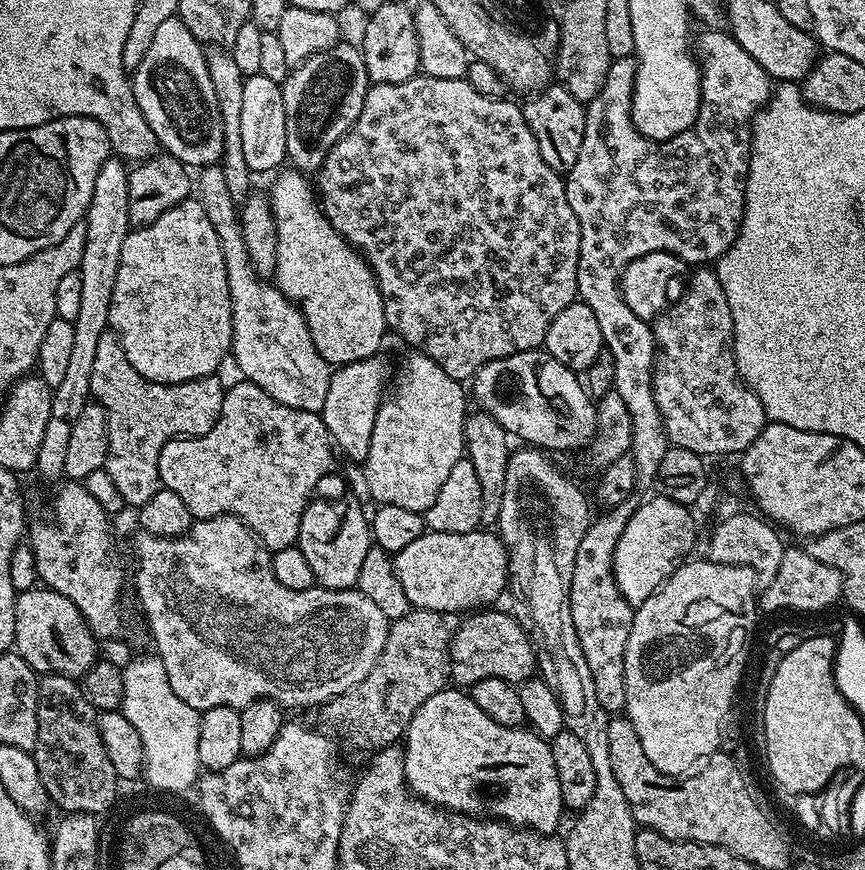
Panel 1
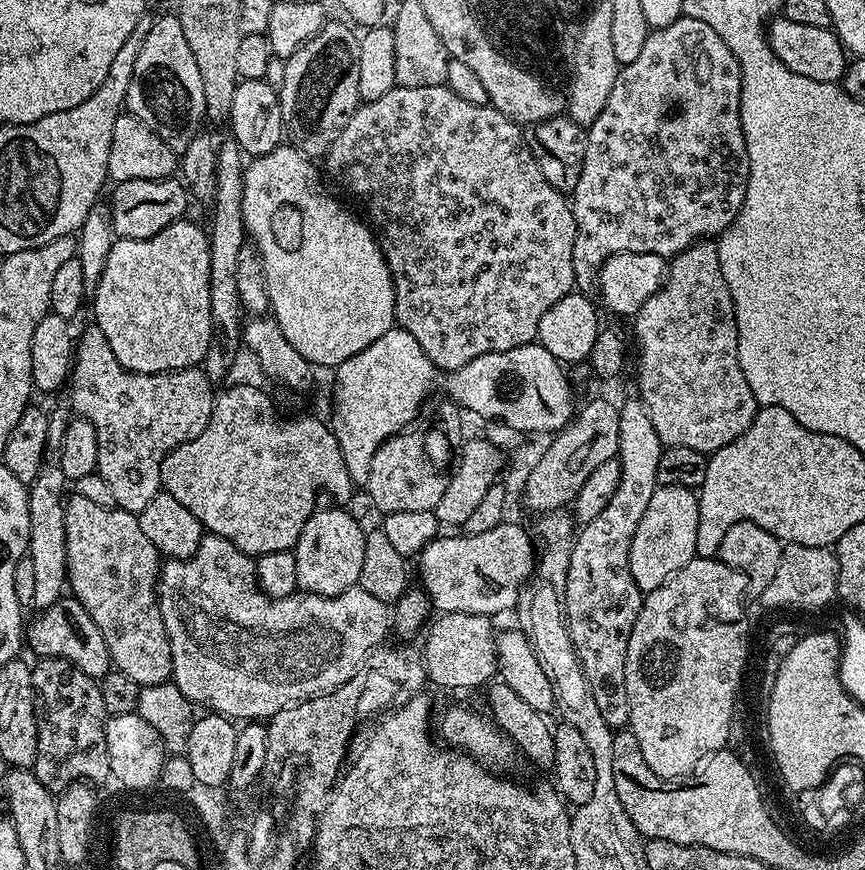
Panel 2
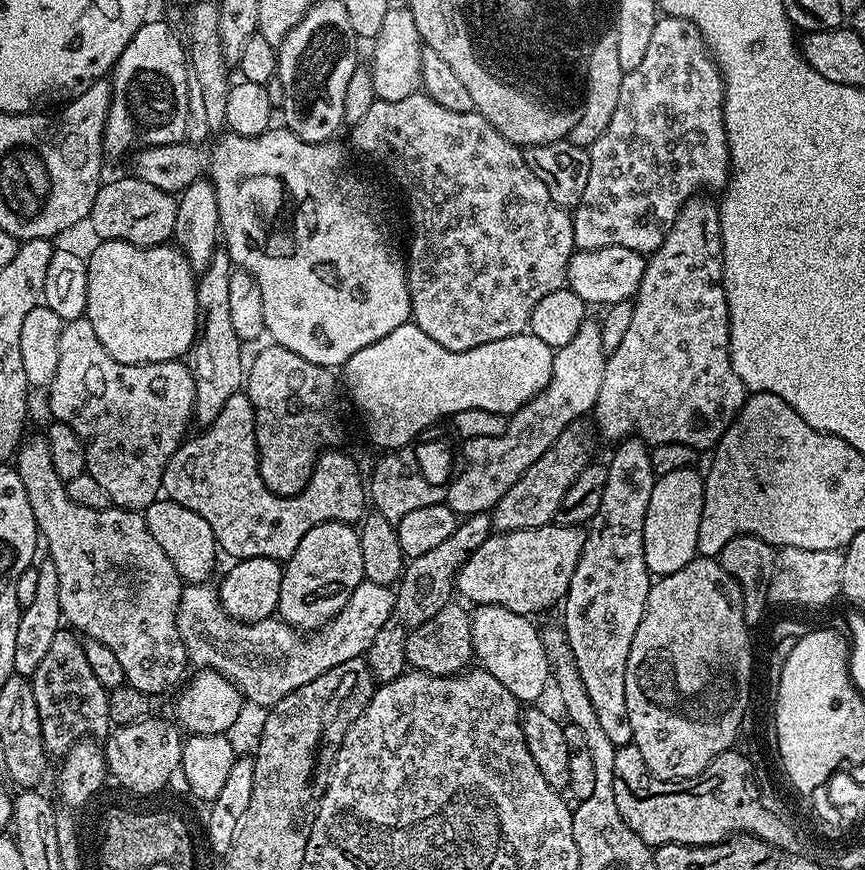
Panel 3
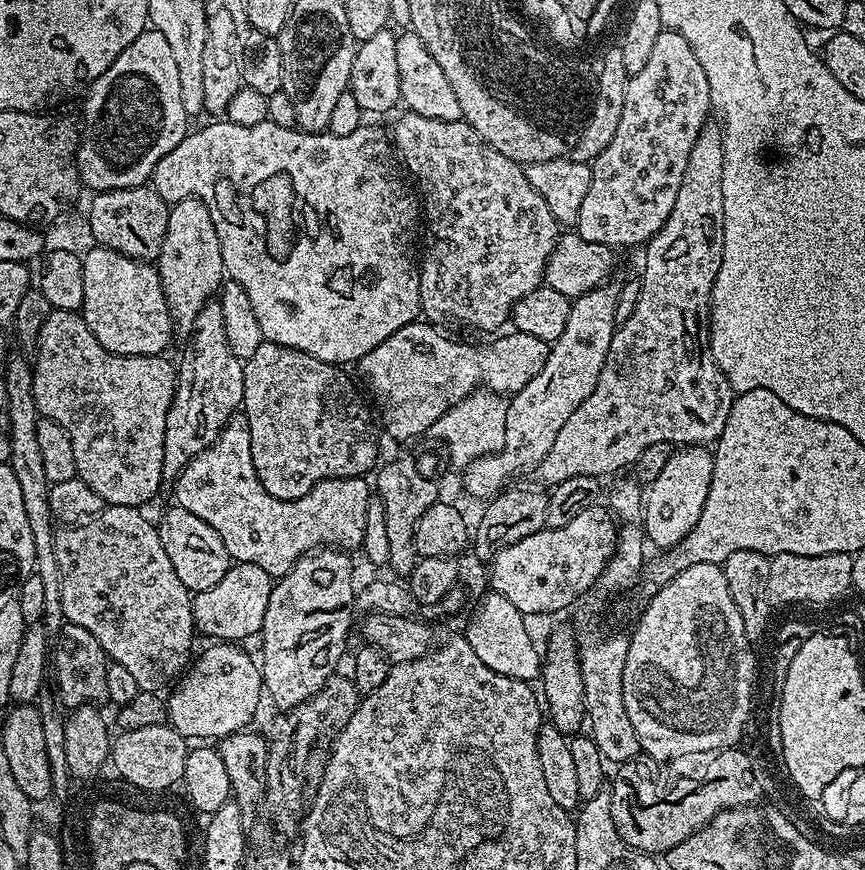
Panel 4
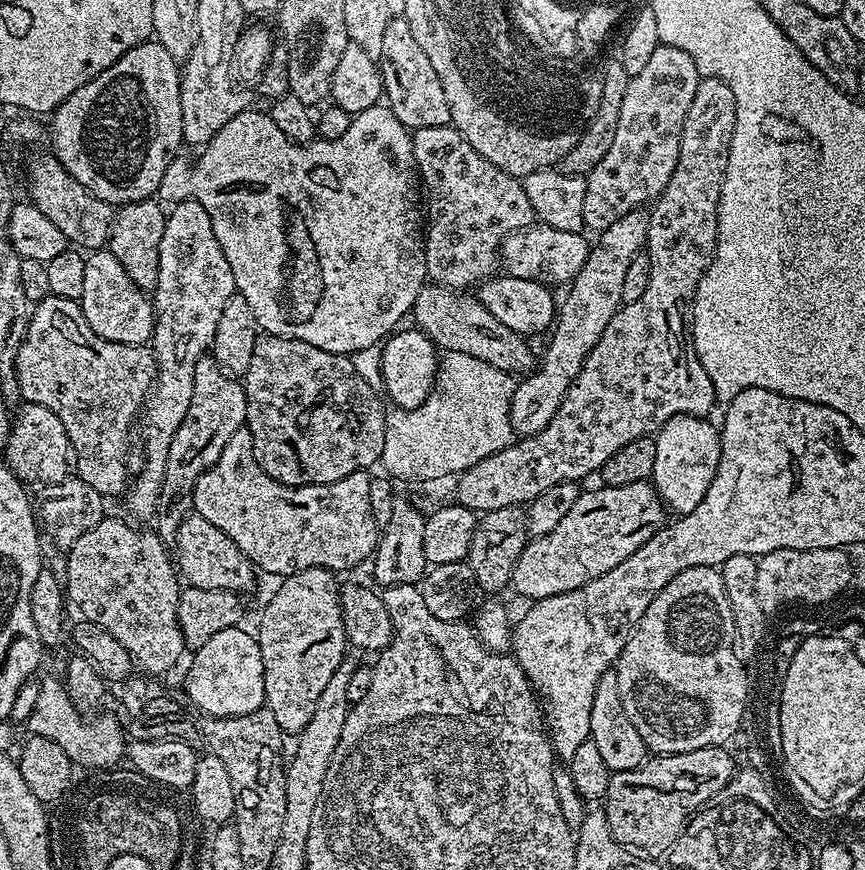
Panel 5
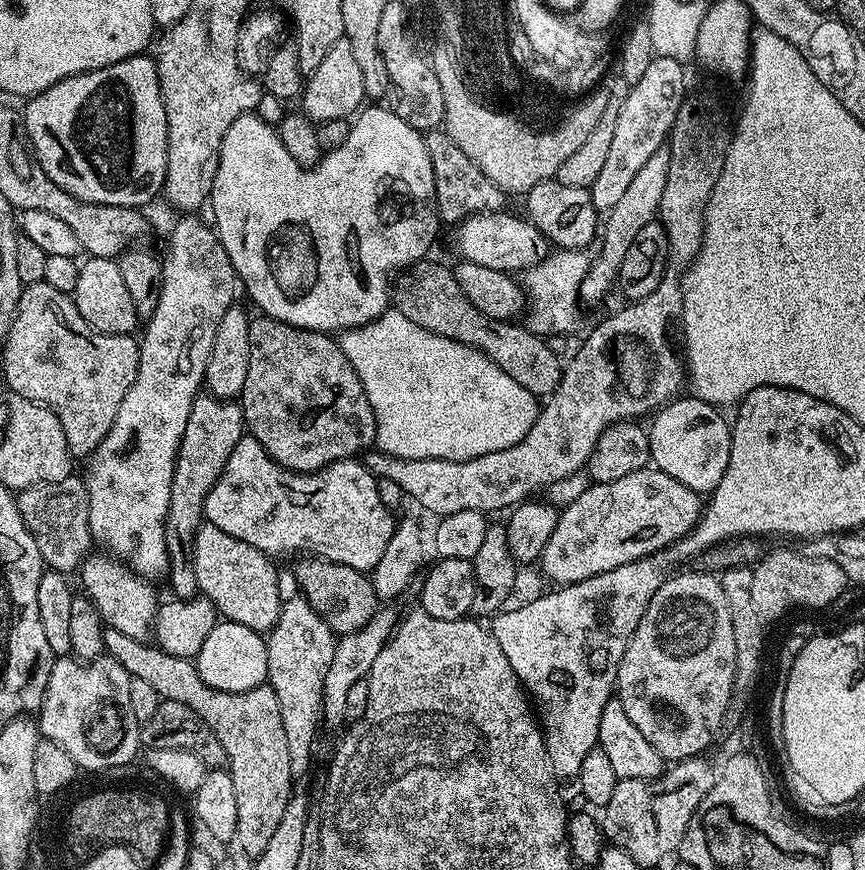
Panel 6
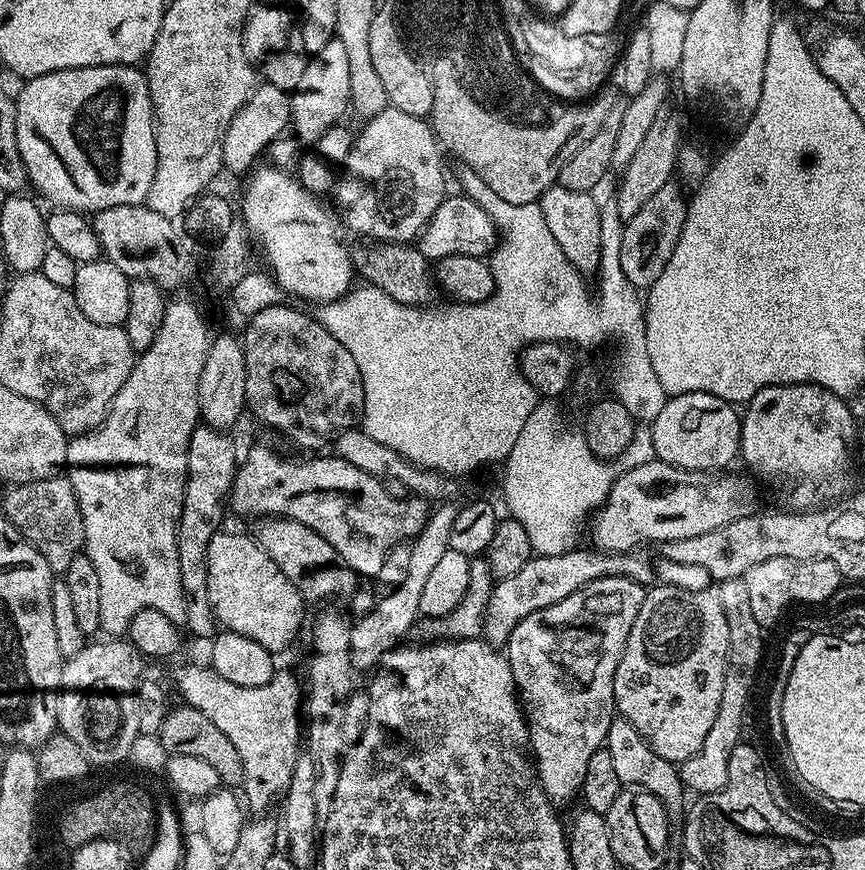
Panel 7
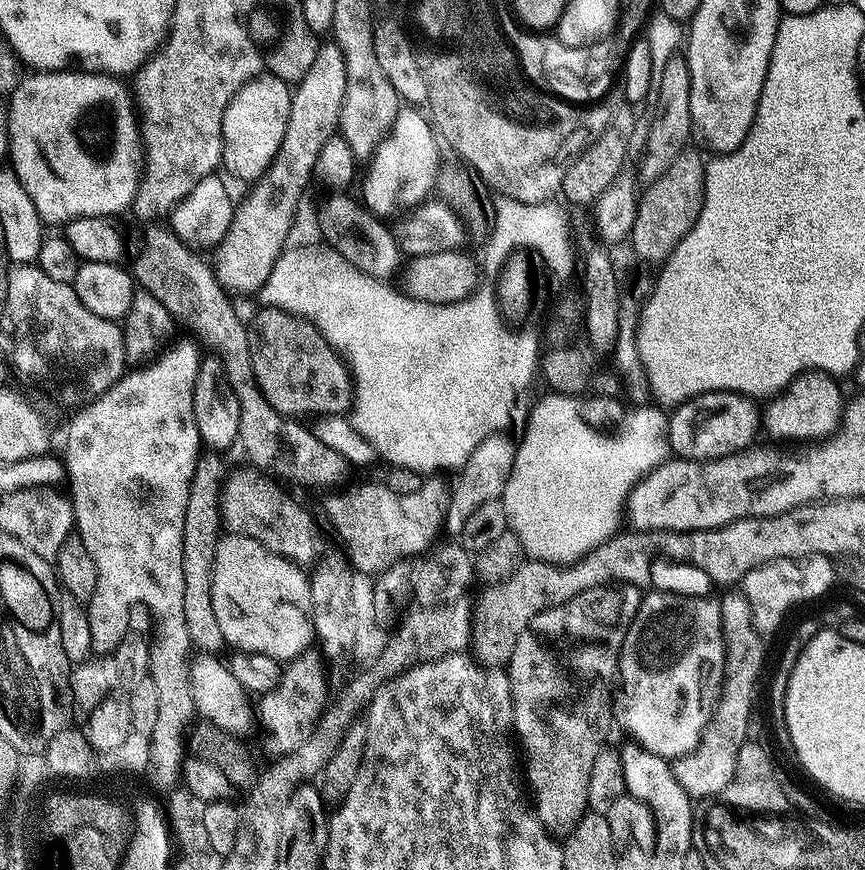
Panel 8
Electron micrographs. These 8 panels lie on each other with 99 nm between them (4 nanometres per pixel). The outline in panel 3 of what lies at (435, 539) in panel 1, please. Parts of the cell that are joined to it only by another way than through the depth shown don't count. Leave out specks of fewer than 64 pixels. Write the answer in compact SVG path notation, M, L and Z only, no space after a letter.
M555 522L540 528L496 532L461 564L454 581L455 591L459 595L461 592L465 601L473 600L473 605L497 604L527 617L551 604L559 605L568 593L570 578L574 578L585 535L583 527Z

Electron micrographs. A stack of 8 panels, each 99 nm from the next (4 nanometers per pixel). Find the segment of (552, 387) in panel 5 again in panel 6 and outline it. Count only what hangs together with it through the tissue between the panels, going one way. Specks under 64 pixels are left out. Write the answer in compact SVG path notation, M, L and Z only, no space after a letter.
M667 147L659 148L650 159L638 170L638 175L630 182L630 187L622 194L618 206L607 209L605 218L602 220L602 239L599 241L600 253L595 253L590 270L586 278L582 280L580 287L580 299L585 305L596 304L617 283L620 275L620 267L626 252L630 246L634 246L634 240L642 228L657 219L662 193L666 186L666 178L670 171L670 154Z

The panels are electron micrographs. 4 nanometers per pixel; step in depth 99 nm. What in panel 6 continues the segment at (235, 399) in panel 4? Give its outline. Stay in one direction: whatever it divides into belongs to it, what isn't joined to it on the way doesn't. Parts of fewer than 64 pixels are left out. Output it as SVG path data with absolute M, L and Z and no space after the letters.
M201 394L197 396L194 406L190 406L190 418L186 418L186 430L182 430L182 442L174 462L174 482L170 482L170 510L166 514L166 584L172 587L171 595L177 600L193 600L200 592L192 565L192 543L200 525L205 523L206 494L210 494L214 482L218 482L226 466L226 458L230 458L230 450L238 446L245 432L244 409L239 403L220 400L211 394Z

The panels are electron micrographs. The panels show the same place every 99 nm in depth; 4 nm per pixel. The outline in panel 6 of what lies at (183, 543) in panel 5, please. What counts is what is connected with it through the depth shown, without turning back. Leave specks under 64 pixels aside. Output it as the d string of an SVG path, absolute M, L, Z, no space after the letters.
M207 522L200 525L192 543L192 565L194 574L198 578L200 592L215 608L222 606L228 600L236 600L236 610L238 610L238 600L270 600L270 610L280 610L282 603L280 580L276 577L276 568L272 564L275 563L254 546L226 534L218 526Z

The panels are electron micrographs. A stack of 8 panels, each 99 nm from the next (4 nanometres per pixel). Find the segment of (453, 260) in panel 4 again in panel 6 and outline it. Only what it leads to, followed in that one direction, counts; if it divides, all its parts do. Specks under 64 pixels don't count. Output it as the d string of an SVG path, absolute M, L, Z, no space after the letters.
M432 130L427 133L430 162L434 166L434 190L436 191L436 210L445 225L455 226L467 216L476 216L479 212L499 212L505 207L505 193L500 191L458 146L454 146L448 133L443 130Z

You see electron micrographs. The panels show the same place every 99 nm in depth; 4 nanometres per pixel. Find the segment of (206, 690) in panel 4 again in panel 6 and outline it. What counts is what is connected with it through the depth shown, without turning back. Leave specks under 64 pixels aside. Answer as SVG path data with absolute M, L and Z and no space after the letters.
M220 622L217 623L216 628L210 632L209 637L202 644L202 650L194 658L194 663L202 680L211 688L218 689L219 692L240 693L259 688L268 679L269 656L267 641L261 633L252 631L249 627L231 622Z

